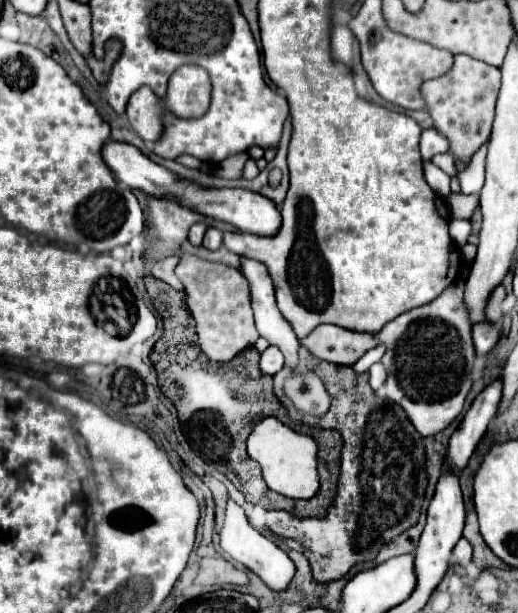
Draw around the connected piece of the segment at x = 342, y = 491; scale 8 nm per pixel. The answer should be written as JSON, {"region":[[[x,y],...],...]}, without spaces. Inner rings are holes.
{"region":[[[303,348],[299,352],[299,366],[311,368],[325,382],[325,386],[333,398],[329,412],[323,418],[301,416],[287,398],[283,398],[283,396],[277,396],[277,398],[287,408],[287,414],[291,420],[295,420],[295,422],[299,420],[307,426],[319,426],[319,428],[329,428],[329,430],[341,432],[341,436],[345,438],[345,452],[341,454],[341,476],[337,482],[335,502],[329,508],[329,512],[325,514],[325,518],[299,520],[295,516],[291,516],[289,512],[279,510],[279,512],[267,512],[267,526],[279,536],[289,536],[289,538],[297,540],[305,548],[305,556],[311,564],[311,572],[317,582],[333,582],[333,580],[343,578],[355,564],[375,560],[375,556],[379,554],[379,550],[385,542],[389,542],[397,534],[405,532],[413,524],[417,524],[421,504],[425,498],[425,488],[427,488],[425,448],[423,448],[423,438],[409,422],[403,408],[379,398],[371,390],[371,386],[367,382],[367,374],[357,376],[353,370],[349,370],[351,366],[337,366],[331,362],[315,360]]]}

